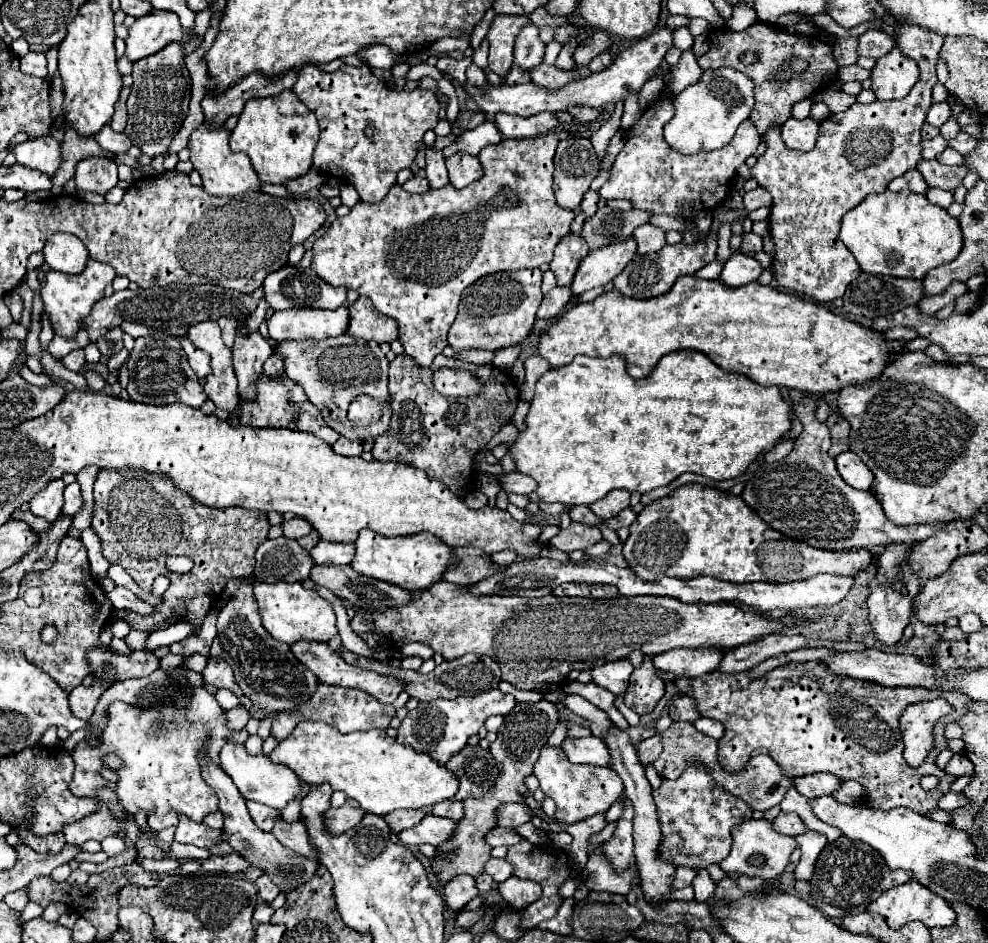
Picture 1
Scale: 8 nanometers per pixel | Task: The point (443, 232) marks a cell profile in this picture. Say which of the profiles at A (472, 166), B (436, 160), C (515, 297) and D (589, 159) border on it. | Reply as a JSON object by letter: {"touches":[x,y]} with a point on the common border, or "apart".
{"A":{"touches":[474,180]},"B":{"touches":[439,187]},"C":{"touches":[473,282]},"D":{"touches":[552,183]}}

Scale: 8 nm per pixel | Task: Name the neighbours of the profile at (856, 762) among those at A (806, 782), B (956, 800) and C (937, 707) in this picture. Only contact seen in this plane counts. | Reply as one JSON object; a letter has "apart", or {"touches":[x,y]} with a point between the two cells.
{"A":{"touches":[821,771]},"B":{"touches":[940,798]},"C":{"touches":[933,731]}}

